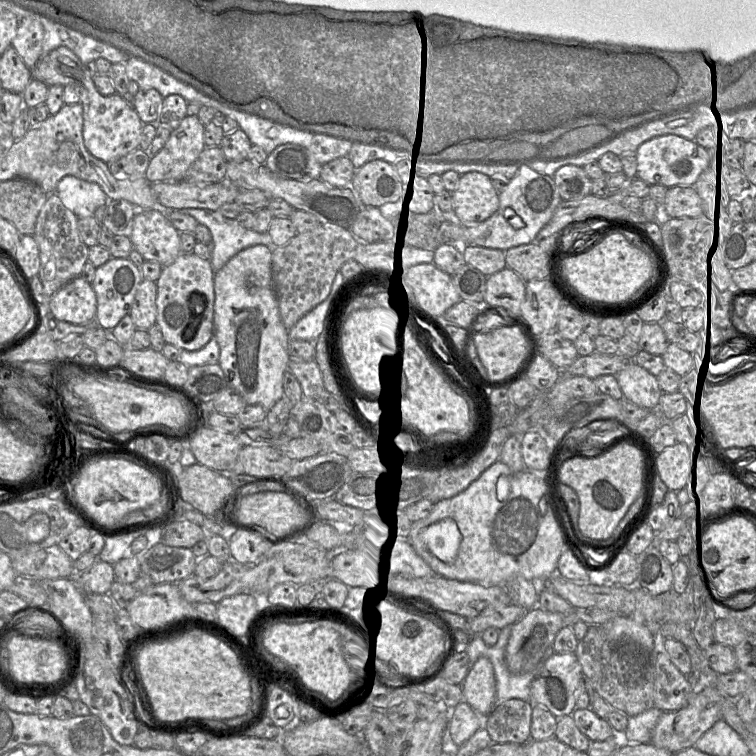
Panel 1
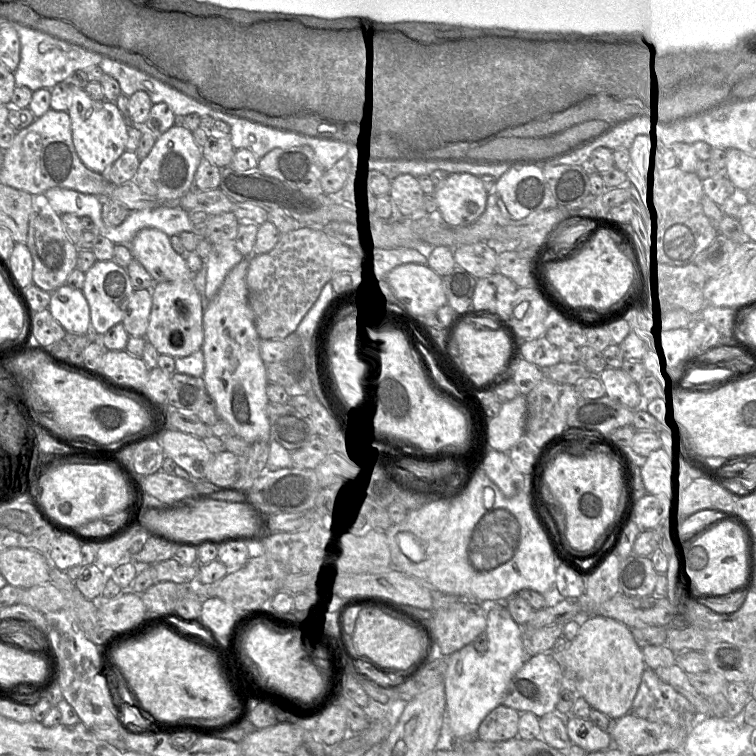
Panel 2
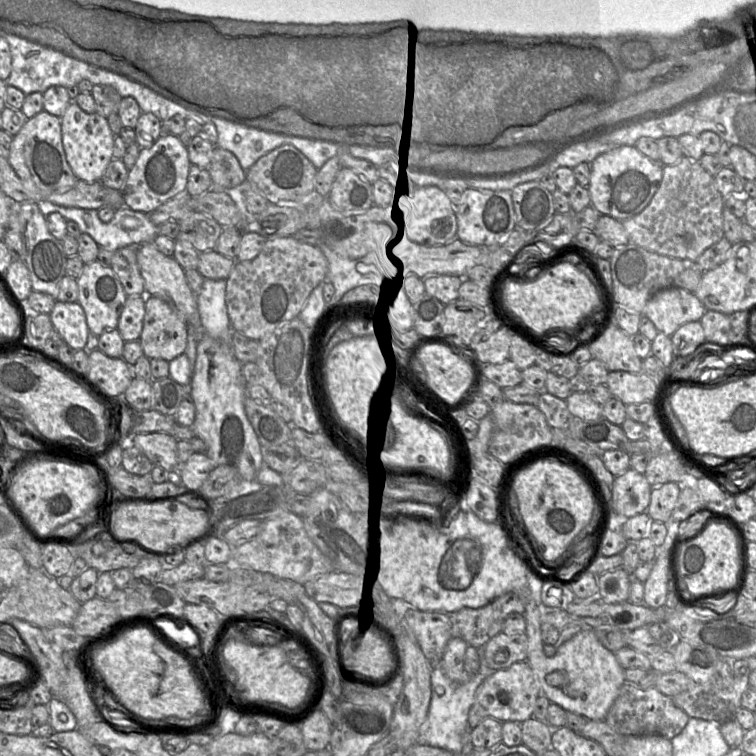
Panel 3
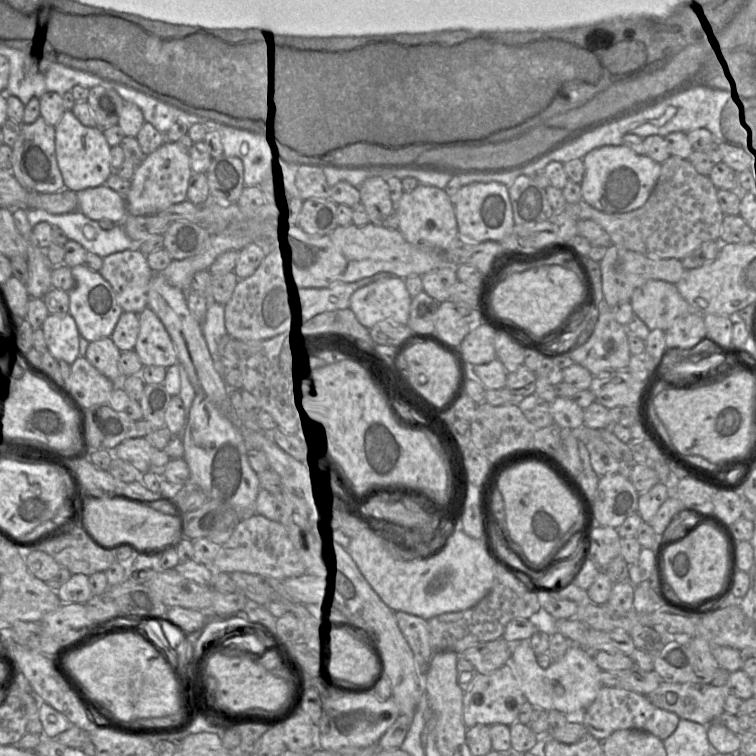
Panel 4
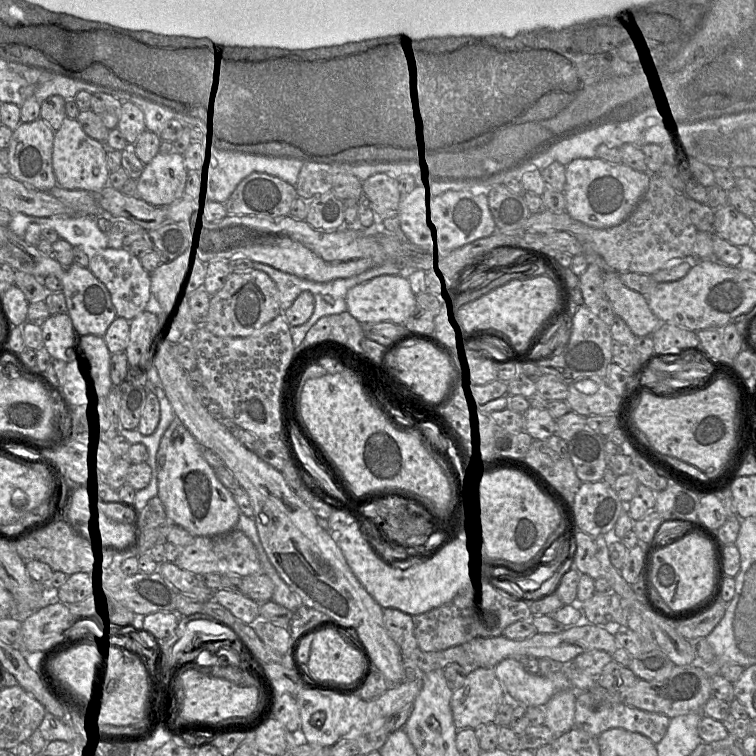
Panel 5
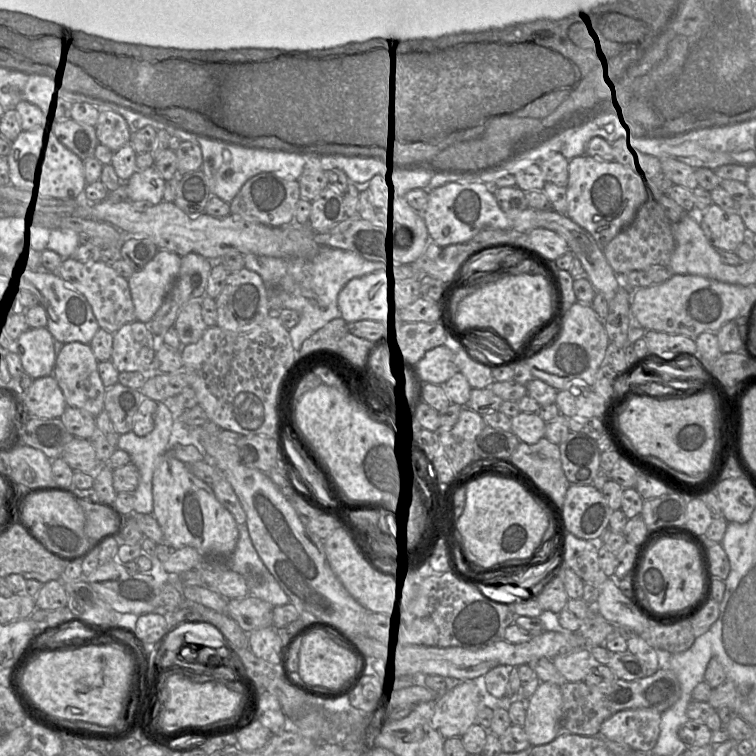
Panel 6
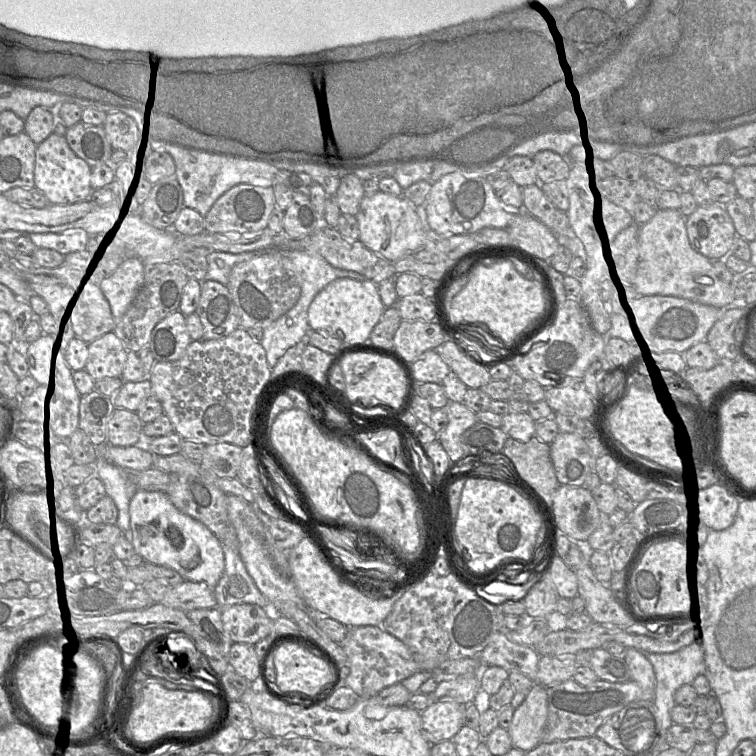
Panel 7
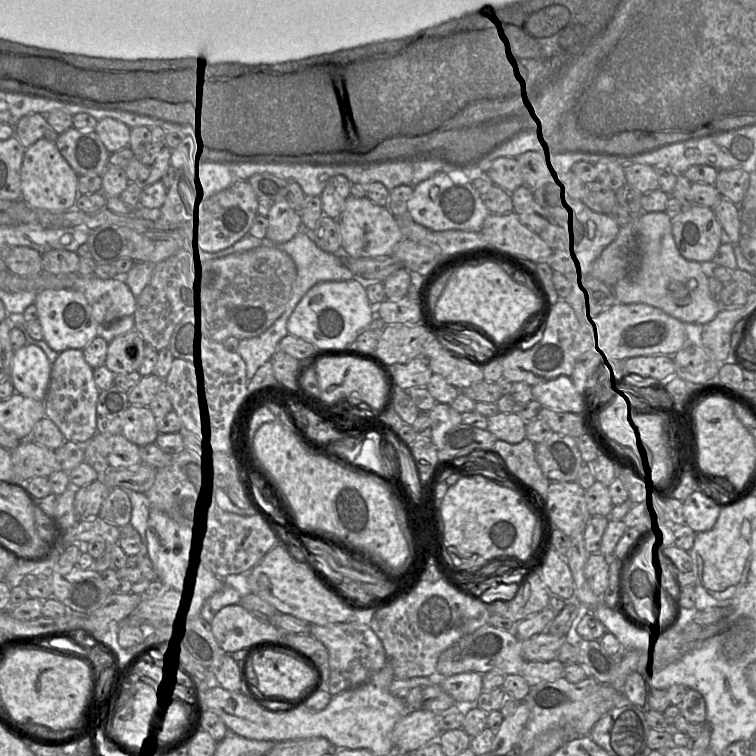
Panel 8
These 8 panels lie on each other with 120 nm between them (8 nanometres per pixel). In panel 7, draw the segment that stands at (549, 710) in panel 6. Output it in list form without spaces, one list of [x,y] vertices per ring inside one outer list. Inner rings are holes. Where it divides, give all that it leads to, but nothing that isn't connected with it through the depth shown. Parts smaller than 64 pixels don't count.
[[[534,684],[522,704],[515,710],[507,729],[513,748],[528,752],[541,743],[548,716],[547,688]]]

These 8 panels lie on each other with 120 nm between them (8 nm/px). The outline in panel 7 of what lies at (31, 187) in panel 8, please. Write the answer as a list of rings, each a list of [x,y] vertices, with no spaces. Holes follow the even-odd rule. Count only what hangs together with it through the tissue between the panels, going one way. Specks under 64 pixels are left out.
[[[51,134],[37,145],[34,164],[35,189],[40,191],[51,205],[85,202],[93,192],[92,168],[69,147],[65,135]]]

